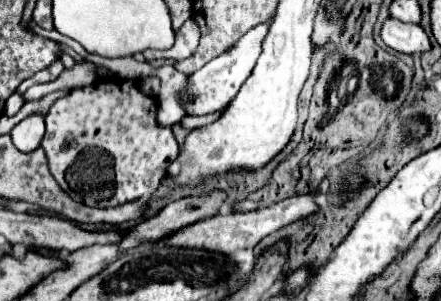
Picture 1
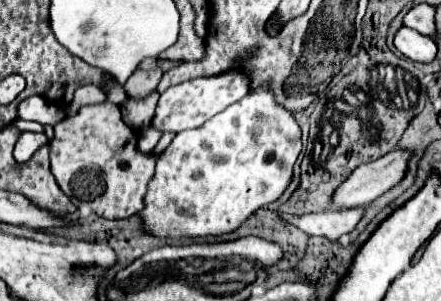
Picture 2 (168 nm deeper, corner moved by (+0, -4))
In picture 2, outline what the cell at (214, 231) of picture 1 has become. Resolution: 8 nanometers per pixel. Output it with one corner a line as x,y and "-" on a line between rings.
393,150
373,162
357,166
347,176
347,180
343,180
343,184
333,192
333,210
357,208
373,202
377,196
381,196
385,190
401,180
407,168
407,160
409,152

